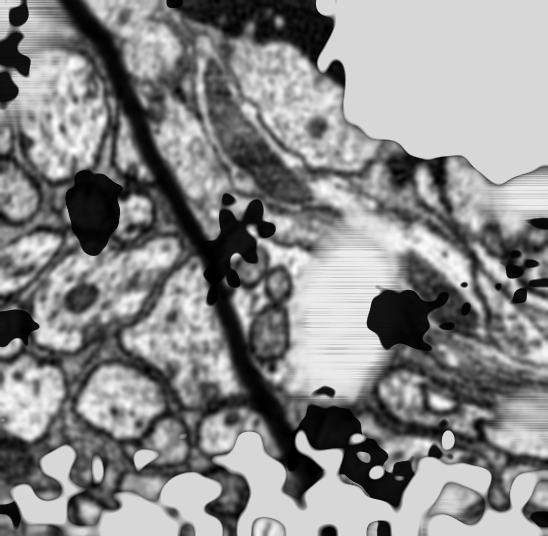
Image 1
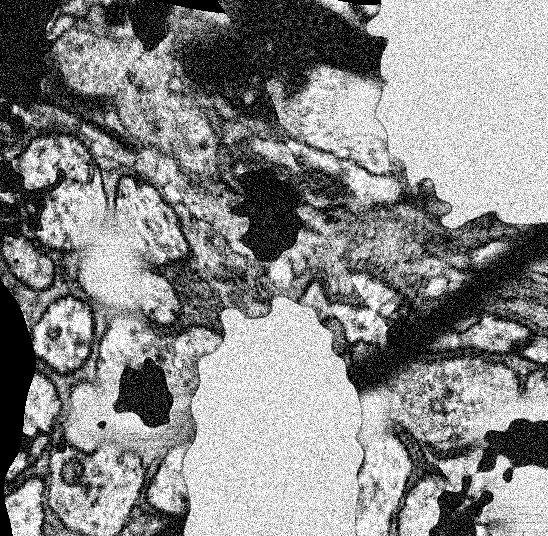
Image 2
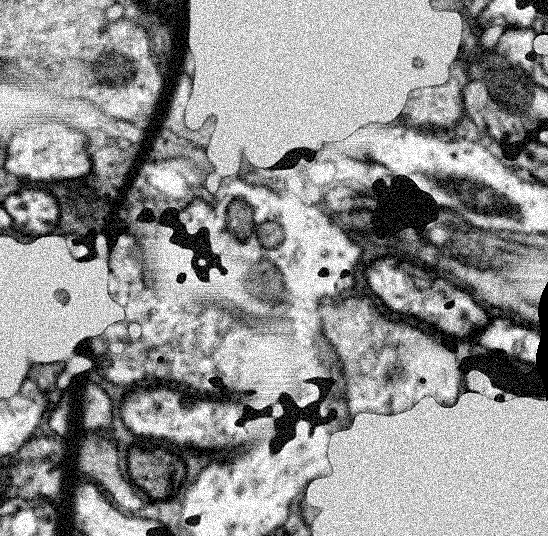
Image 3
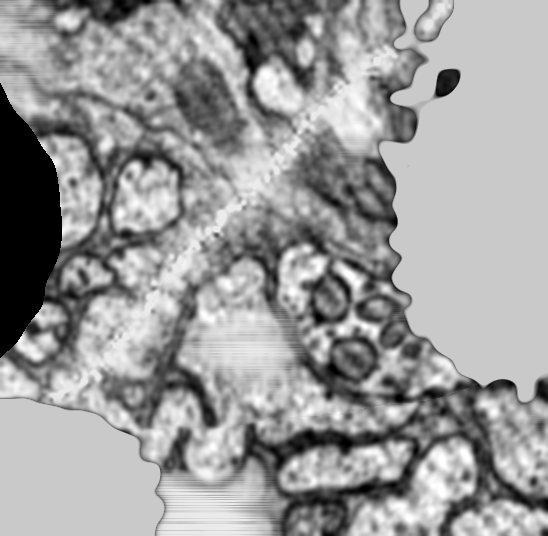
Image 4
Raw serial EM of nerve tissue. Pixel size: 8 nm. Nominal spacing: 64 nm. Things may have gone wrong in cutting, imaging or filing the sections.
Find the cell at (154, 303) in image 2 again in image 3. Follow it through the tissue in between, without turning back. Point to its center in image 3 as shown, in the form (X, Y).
(32, 210)

